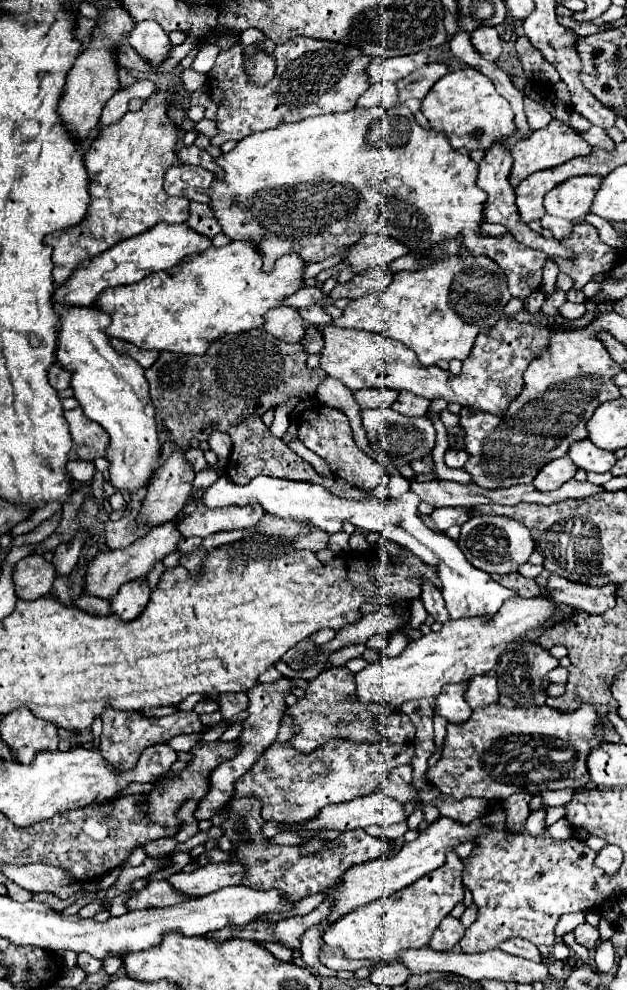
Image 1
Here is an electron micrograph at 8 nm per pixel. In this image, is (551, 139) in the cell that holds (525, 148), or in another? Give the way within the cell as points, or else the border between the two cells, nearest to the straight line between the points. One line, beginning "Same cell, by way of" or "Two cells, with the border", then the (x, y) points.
Same cell, by way of (539, 150)

